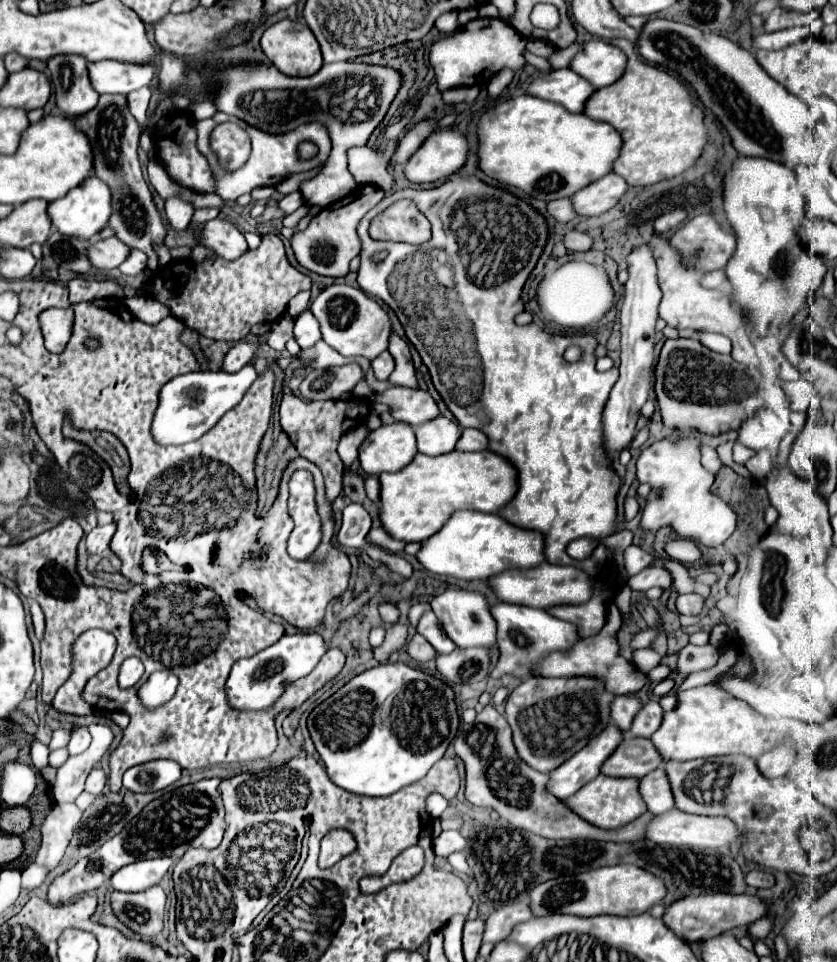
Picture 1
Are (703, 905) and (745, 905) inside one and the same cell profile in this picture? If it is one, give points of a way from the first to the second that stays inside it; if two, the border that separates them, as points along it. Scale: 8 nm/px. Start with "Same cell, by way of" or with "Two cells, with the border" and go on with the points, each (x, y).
Same cell, by way of (724, 906)

